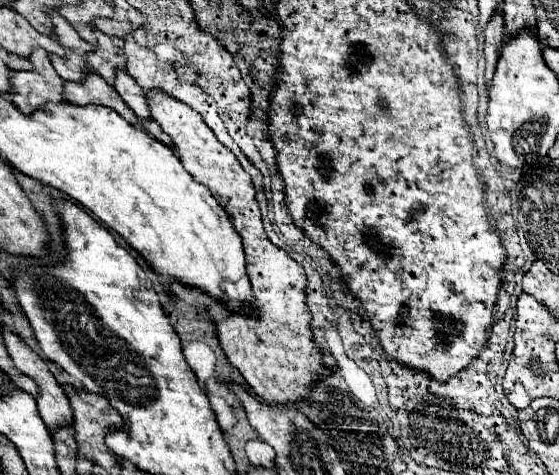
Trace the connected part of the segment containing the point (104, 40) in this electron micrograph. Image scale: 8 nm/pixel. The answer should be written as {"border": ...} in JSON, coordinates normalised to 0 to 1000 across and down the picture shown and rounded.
{"border":[[[170,63],[170,72],[177,97],[170,101],[170,109],[156,114],[156,139],[159,147],[170,147],[170,156],[177,156],[195,181],[202,181],[206,152],[224,143],[224,109],[184,67]]]}

